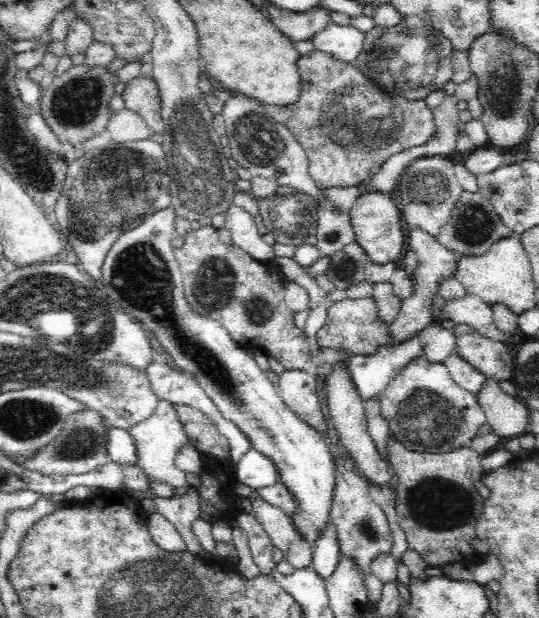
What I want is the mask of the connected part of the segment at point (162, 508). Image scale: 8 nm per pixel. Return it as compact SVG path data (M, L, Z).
M190 487L185 494L179 497L162 498L157 496L155 499L153 498L158 513L163 515L169 523L172 523L181 534L186 550L204 560L211 554L199 545L196 535L191 531L192 523L200 518L199 501L197 489L193 487Z

